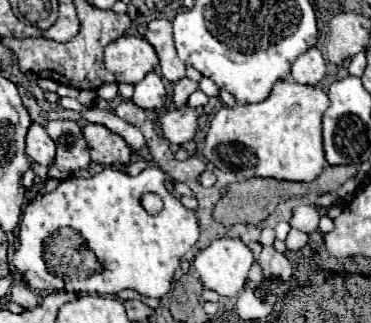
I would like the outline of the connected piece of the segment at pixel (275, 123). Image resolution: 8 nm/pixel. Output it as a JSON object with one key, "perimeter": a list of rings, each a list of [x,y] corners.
{"perimeter":[[[282,80],[274,86],[272,94],[258,104],[236,104],[222,108],[214,114],[204,144],[204,156],[214,168],[234,172],[244,178],[268,176],[278,180],[312,182],[328,166],[322,148],[322,114],[330,106],[326,92],[318,86],[298,84],[294,80]]]}

